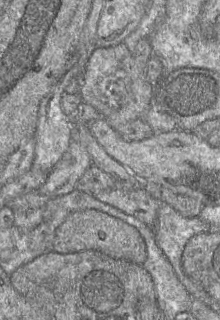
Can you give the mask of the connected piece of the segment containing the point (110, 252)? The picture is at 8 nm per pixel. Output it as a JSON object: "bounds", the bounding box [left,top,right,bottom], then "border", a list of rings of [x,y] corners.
{"bounds":[53,209,147,265],"border":[[[94,209],[78,210],[70,213],[55,231],[53,250],[59,254],[96,250],[113,259],[138,265],[143,265],[147,258],[145,240],[134,226]]]}

